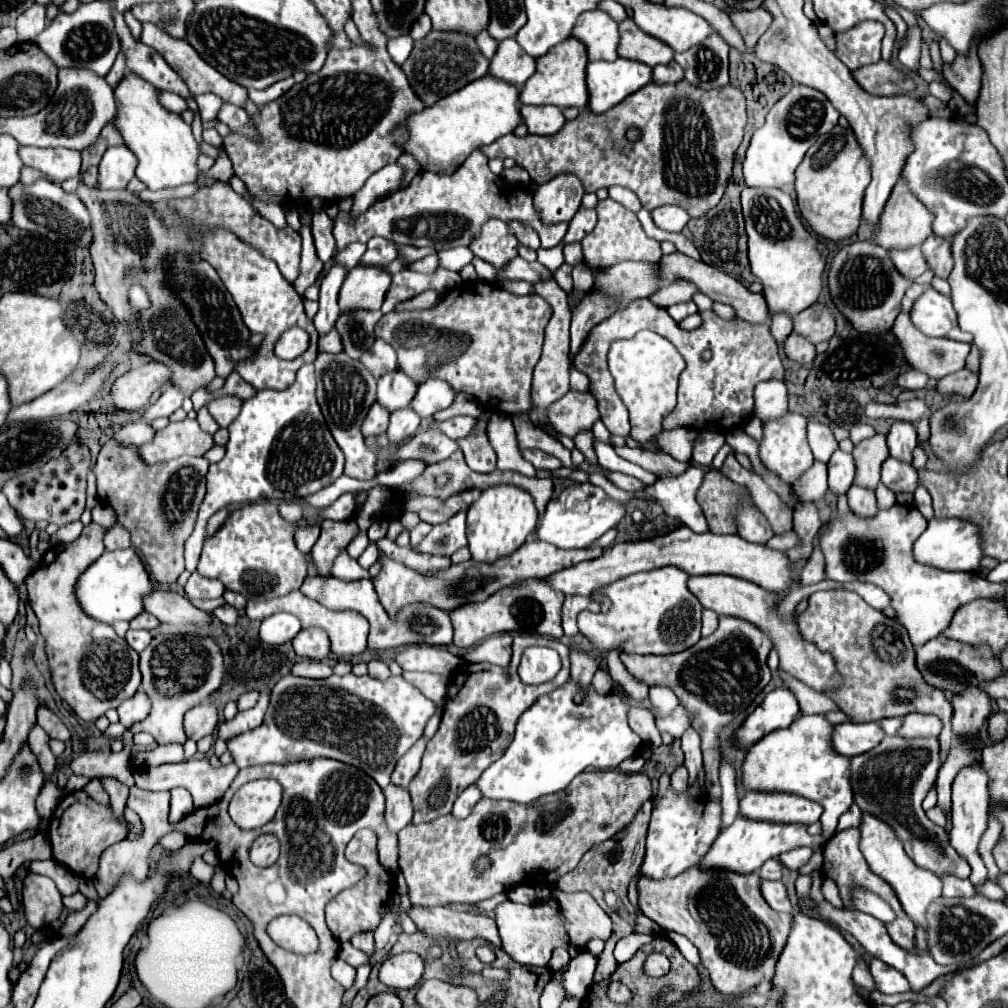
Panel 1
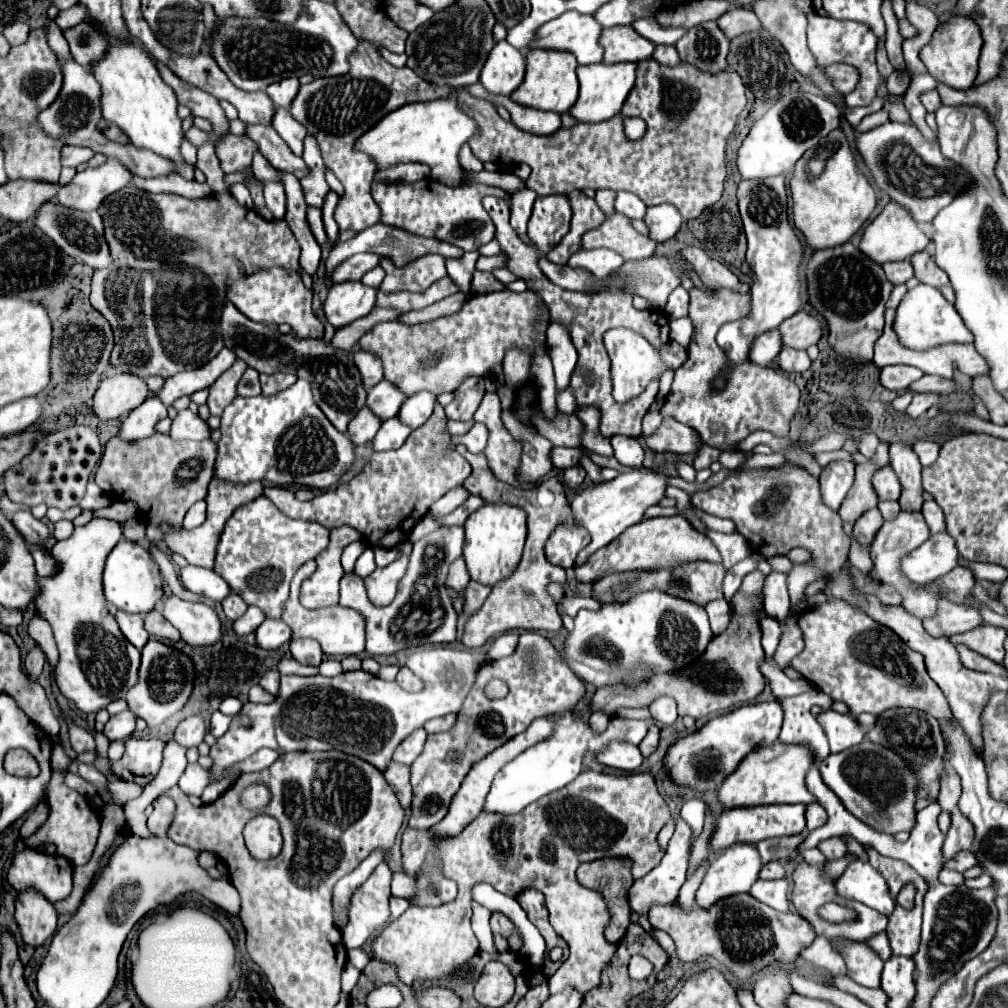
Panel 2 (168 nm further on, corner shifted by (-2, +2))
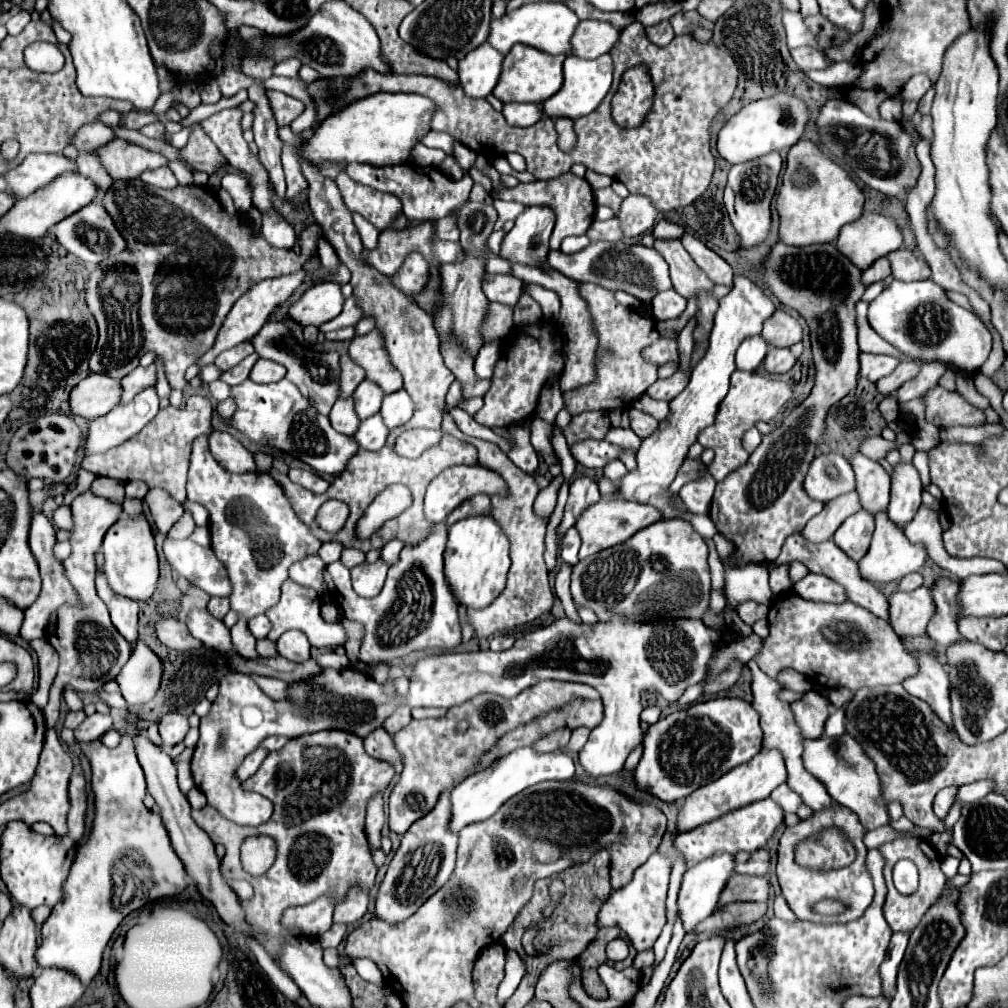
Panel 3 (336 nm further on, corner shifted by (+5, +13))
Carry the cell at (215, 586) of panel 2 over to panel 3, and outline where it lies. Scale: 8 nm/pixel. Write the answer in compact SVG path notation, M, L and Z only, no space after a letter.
M165 540L163 552L171 568L209 596L231 594L227 572L211 548L197 546L191 540Z

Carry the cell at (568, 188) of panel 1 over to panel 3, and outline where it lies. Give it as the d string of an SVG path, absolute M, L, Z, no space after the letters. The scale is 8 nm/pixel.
M549 206L525 208L525 212L517 216L513 230L503 238L501 258L531 266L545 260L555 220L555 212L549 210Z

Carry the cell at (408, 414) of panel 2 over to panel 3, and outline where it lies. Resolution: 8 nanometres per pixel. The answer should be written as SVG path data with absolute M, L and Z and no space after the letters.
M397 390L397 392L385 396L385 402L383 402L379 414L385 418L385 424L389 428L397 428L411 420L413 410L415 410L415 404L413 404L411 396L405 390Z

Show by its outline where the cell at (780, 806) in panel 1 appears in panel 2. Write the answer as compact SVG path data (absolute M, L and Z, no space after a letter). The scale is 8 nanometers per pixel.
M756 805L756 807L734 807L728 811L722 811L716 819L714 833L710 837L710 851L720 853L728 849L734 843L758 843L772 837L786 837L786 835L798 835L806 829L804 819L804 805Z

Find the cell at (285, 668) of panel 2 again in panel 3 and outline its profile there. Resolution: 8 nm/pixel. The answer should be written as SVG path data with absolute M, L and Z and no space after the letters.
M269 638L257 642L257 652L259 652L261 656L265 656L265 658L275 658L275 656L279 656L279 654L277 654L277 646L275 646L275 642L269 640Z

